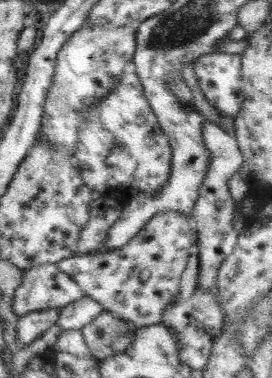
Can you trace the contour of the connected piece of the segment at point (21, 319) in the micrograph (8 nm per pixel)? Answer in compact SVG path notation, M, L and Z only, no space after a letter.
M60 308L36 310L18 317L16 321L17 344L24 348L40 338L48 328L54 326L60 315Z

